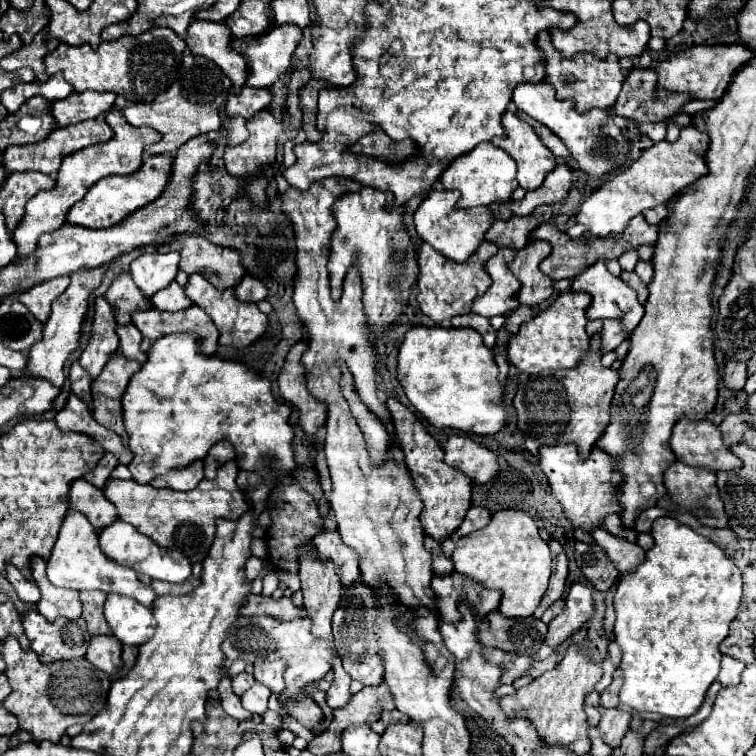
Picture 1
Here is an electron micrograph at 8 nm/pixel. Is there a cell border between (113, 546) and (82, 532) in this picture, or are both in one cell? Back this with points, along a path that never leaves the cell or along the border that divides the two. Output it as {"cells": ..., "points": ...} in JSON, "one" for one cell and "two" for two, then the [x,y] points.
{"cells":"two","points":[[98,532],[99,543],[105,555],[108,555],[109,559],[113,559],[113,561],[121,565],[133,568],[139,575]]}

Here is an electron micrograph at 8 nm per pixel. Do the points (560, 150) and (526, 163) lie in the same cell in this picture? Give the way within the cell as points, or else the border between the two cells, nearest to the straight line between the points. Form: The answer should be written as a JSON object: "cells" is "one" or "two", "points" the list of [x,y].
{"cells":"two","points":[[517,114],[523,121],[531,125],[539,139],[545,144],[545,147],[548,147],[553,152],[553,155],[556,155],[557,159]]}

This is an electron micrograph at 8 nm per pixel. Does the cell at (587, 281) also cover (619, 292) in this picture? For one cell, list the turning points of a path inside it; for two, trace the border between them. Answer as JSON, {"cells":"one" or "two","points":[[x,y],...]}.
{"cells":"one","points":[[603,285]]}

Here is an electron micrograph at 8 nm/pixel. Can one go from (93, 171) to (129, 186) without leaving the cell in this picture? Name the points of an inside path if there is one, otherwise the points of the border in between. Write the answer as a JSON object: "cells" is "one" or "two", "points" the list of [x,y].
{"cells":"two","points":[[67,222],[71,207],[77,201],[84,199],[87,191],[95,183],[108,176],[136,174],[143,166],[145,155]]}

